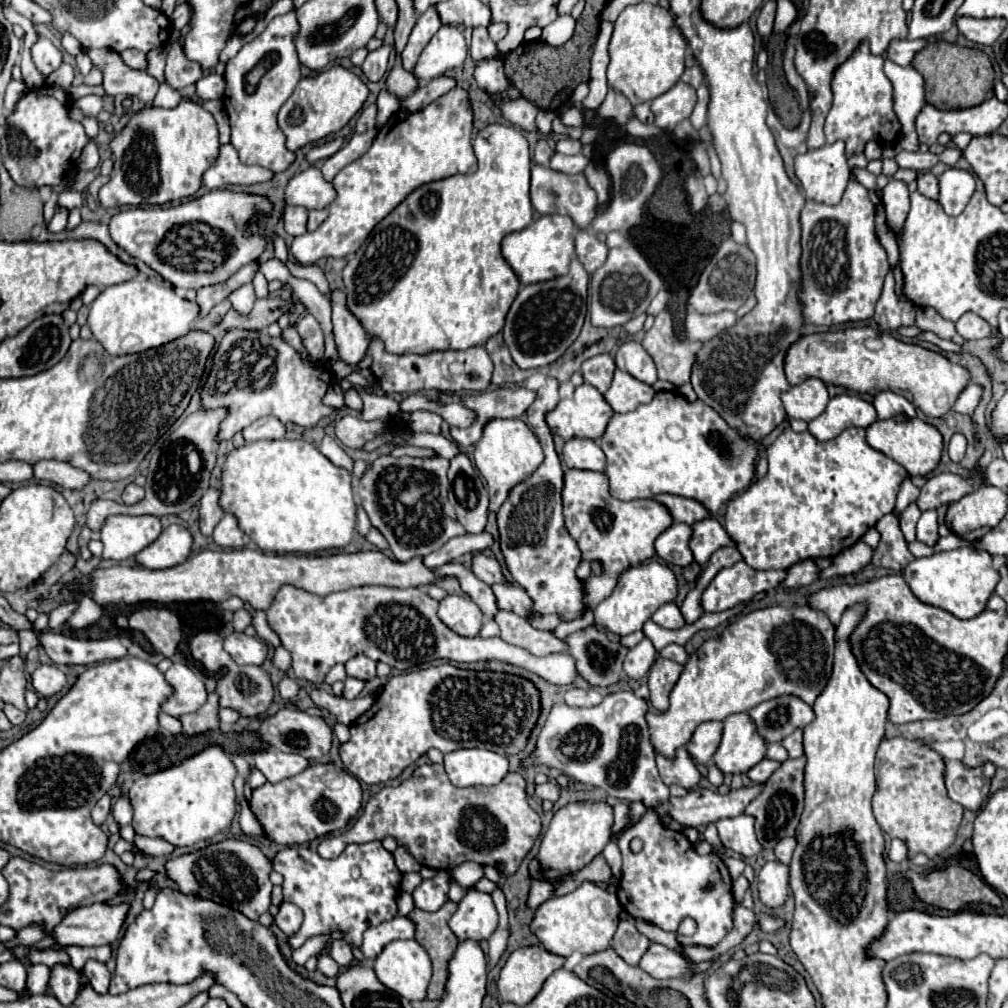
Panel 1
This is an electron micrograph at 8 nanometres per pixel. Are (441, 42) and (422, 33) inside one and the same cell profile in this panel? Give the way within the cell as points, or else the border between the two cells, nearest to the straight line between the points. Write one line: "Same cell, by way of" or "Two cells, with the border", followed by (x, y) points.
Two cells, with the border (413, 72), (424, 47), (428, 45), (430, 39), (432, 39), (443, 24)

